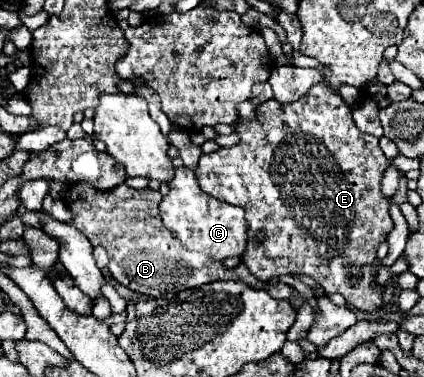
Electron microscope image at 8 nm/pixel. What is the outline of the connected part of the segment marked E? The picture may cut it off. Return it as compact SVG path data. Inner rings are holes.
M323 82L311 87L295 102L281 104L275 98L265 100L257 106L251 122L239 118L233 126L239 144L201 154L195 176L207 194L245 210L249 242L243 262L249 272L261 282L267 282L277 274L307 274L319 282L327 294L343 294L357 310L373 312L379 308L383 304L383 290L375 286L377 270L373 262L377 260L377 246L393 228L389 202L379 190L383 172L389 166L389 160L381 154L379 138L359 132L351 120L351 108ZM257 234L263 234L265 238L257 242ZM335 256L349 258L353 270L327 270L329 260Z

